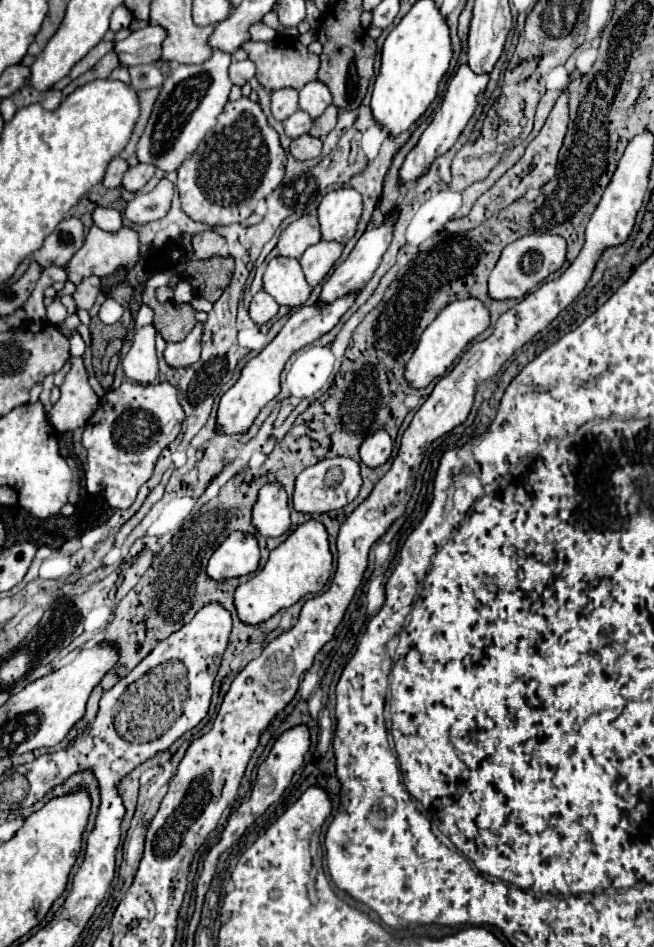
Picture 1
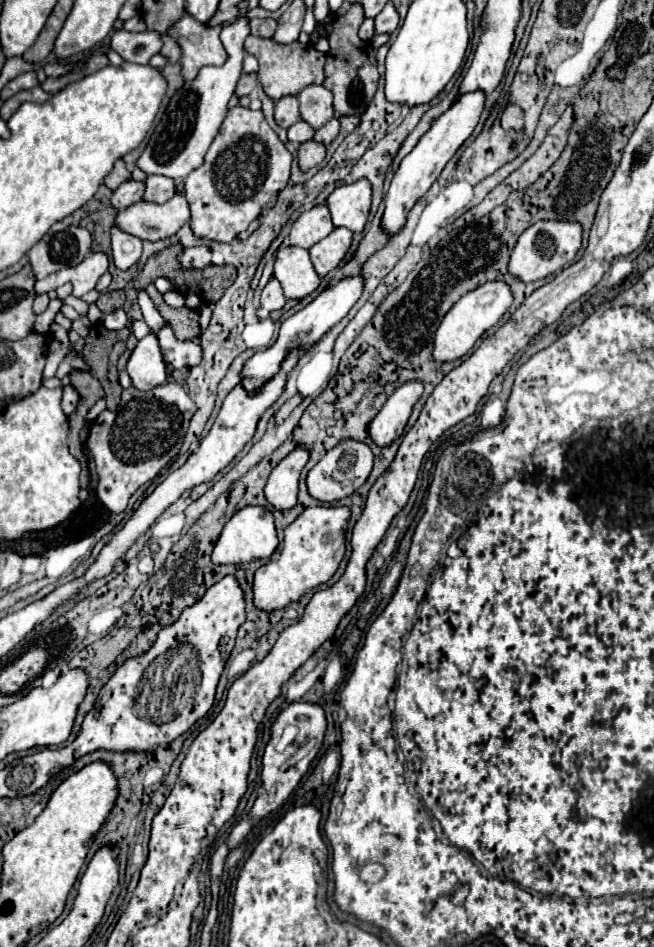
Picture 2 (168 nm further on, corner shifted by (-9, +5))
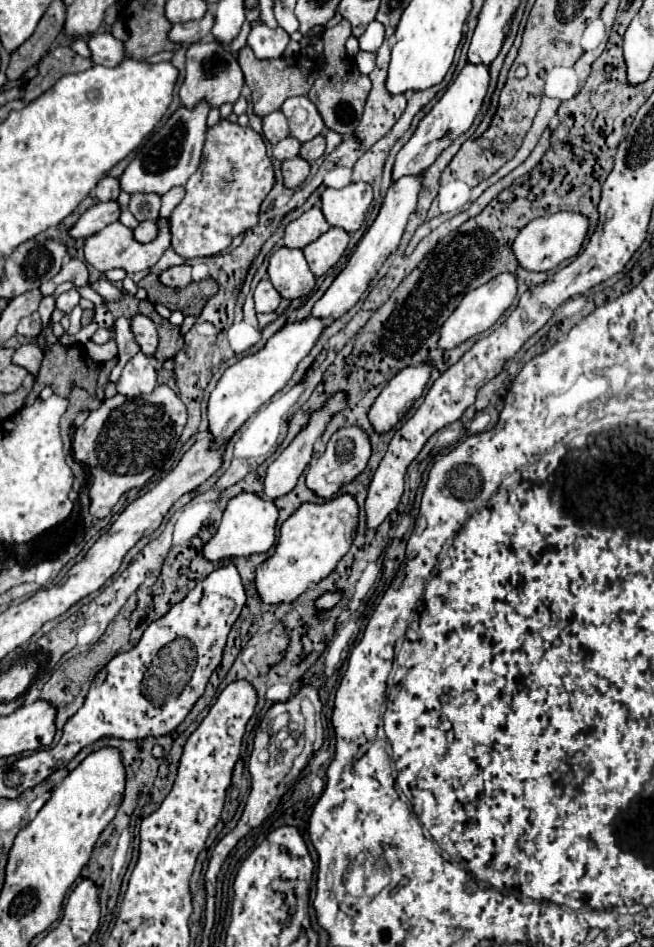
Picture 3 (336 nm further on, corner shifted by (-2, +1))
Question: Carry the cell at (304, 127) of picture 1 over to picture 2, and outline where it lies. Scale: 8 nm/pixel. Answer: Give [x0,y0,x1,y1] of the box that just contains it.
[288,119,314,143]

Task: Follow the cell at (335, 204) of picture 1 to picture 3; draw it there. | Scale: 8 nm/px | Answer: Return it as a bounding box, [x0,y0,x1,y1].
[321,183,373,233]

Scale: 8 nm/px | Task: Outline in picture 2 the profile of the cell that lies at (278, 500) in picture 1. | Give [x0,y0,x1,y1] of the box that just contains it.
[264,447,310,511]

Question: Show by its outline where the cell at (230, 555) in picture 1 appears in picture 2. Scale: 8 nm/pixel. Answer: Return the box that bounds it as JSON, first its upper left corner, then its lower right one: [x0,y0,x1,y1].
[212,507,278,565]

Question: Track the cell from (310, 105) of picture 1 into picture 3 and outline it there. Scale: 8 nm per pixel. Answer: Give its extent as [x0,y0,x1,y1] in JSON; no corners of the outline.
[281,97,325,143]

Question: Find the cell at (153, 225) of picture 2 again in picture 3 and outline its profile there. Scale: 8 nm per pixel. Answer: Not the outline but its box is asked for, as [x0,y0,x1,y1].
[83,219,171,273]

